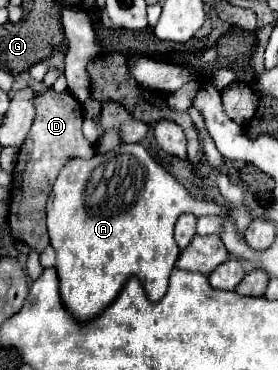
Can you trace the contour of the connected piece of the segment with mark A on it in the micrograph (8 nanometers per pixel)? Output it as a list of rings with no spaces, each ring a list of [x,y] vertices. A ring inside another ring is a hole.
[[[120,145],[110,153],[96,153],[92,159],[70,161],[56,179],[48,199],[48,235],[56,251],[60,297],[66,311],[78,323],[92,321],[118,297],[130,277],[140,279],[152,303],[160,301],[180,253],[174,241],[174,225],[182,213],[208,215],[208,203],[192,199],[184,185],[158,165],[142,145]]]

